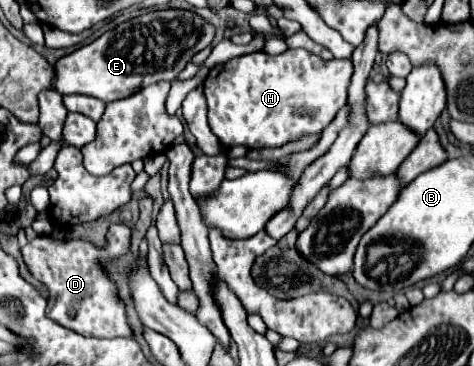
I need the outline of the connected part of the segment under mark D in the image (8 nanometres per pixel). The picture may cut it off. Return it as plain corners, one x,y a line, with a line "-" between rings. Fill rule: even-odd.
115,225
115,231
107,231
107,247
97,247
83,239
59,241
59,239
53,239
51,235
37,235
31,243
27,243
23,247
27,267
51,291
51,299
47,305
47,317
87,337
131,339
133,335
127,325
125,305
119,301
113,281
105,279
105,273
99,267
99,261
125,255
129,251
129,239
131,239
129,227
-
45,247
49,247
49,253
43,253

